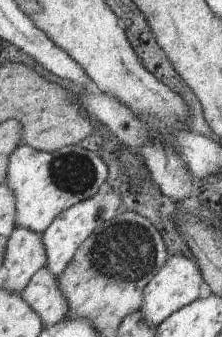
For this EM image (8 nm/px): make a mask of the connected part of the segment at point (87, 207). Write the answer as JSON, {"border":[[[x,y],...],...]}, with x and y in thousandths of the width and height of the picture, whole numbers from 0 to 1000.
{"border":[[[477,561],[473,573],[437,573],[419,588],[342,605],[329,617],[311,617],[279,629],[239,665],[194,691],[212,724],[212,754],[221,754],[216,795],[257,822],[275,822],[288,807],[320,789],[338,763],[351,757],[356,736],[374,721],[423,694],[428,682],[473,665],[482,653],[514,650],[541,623],[545,588],[536,576],[518,576],[509,564]]]}

